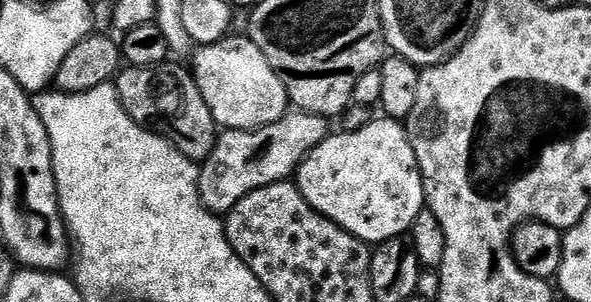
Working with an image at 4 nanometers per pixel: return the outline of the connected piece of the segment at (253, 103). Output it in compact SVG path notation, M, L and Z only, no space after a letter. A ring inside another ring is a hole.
M228 34L216 44L196 47L190 57L189 71L220 129L253 130L269 126L289 111L285 82L281 82L269 58L261 54L261 46L253 43L250 35L235 35Z

